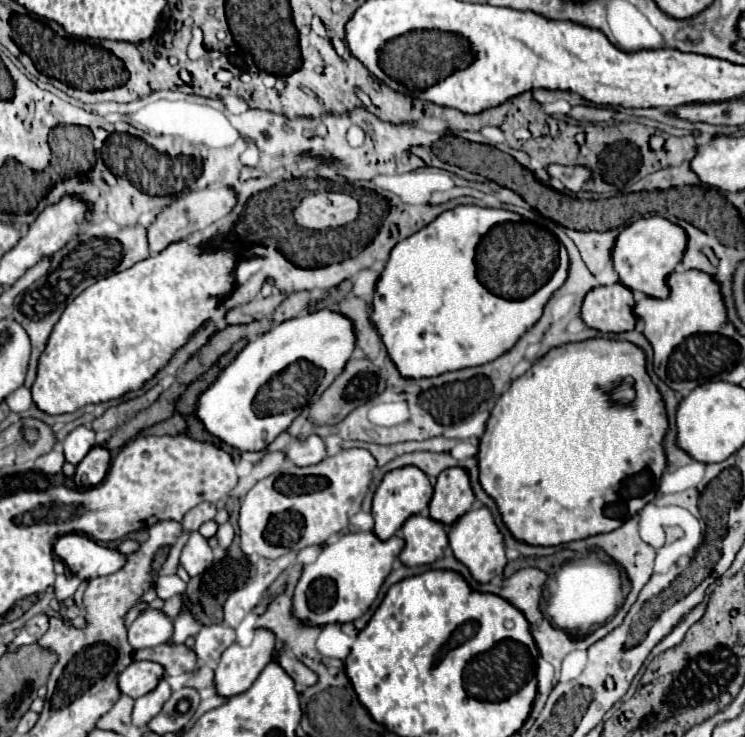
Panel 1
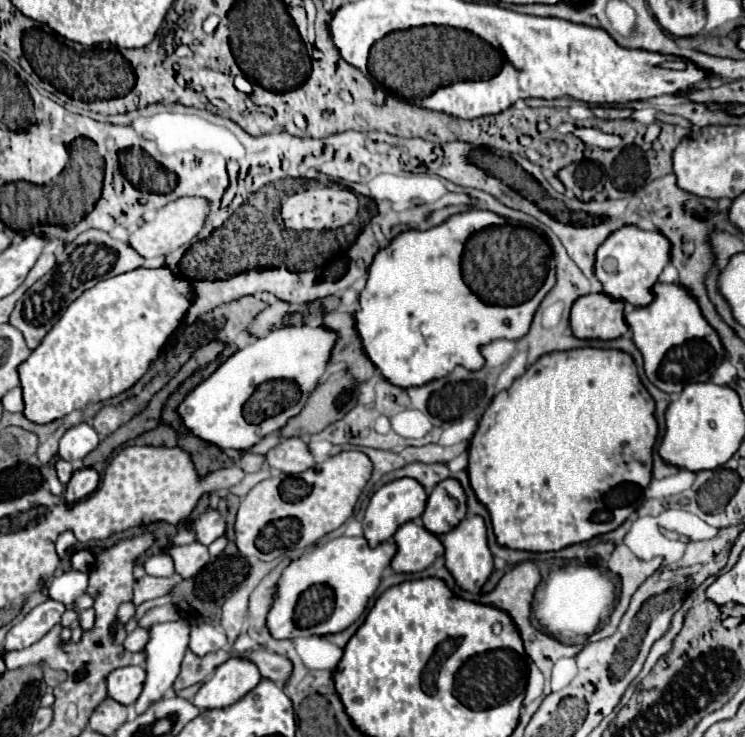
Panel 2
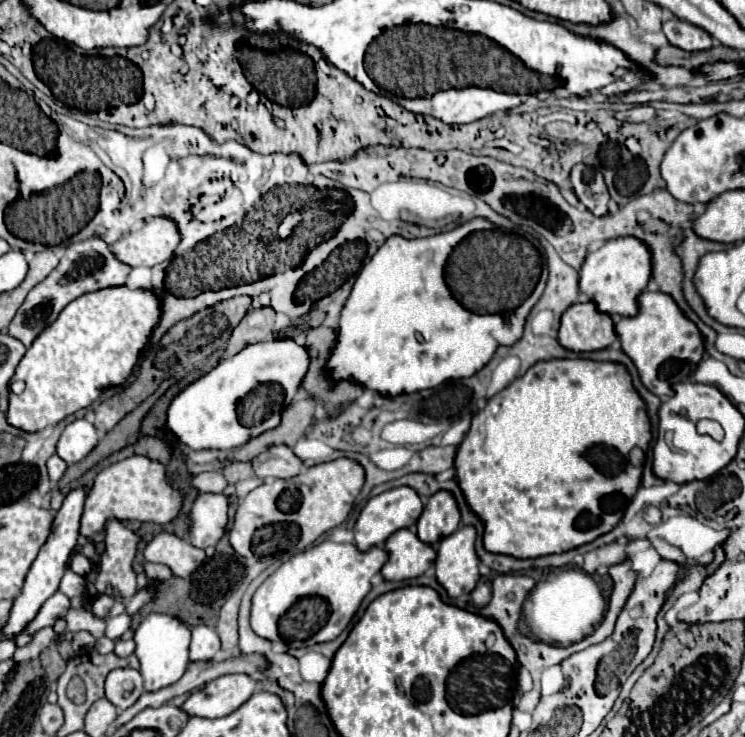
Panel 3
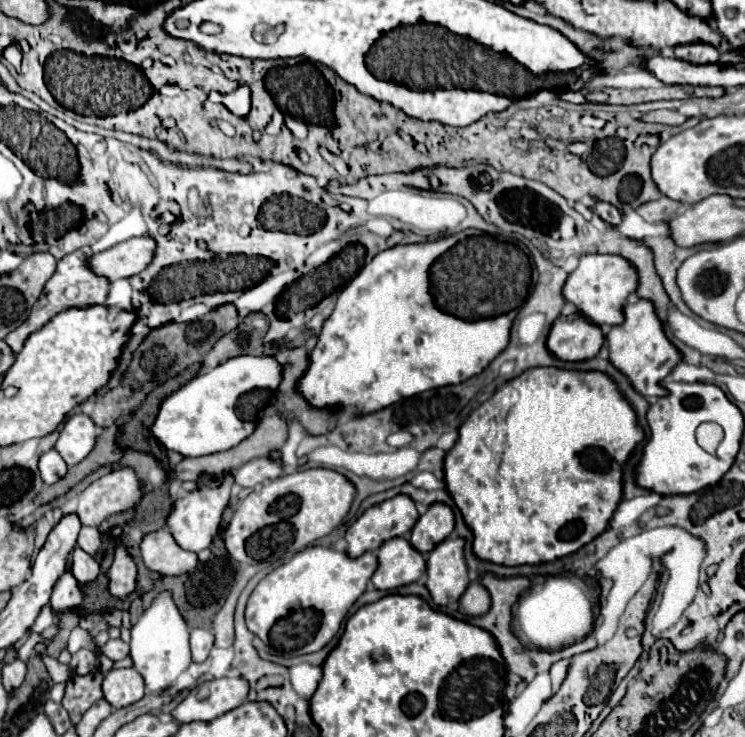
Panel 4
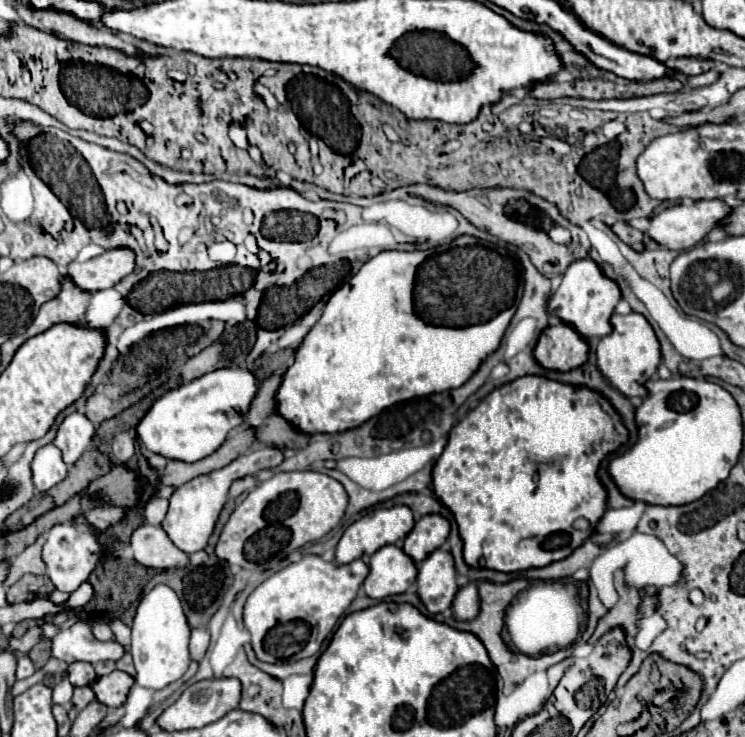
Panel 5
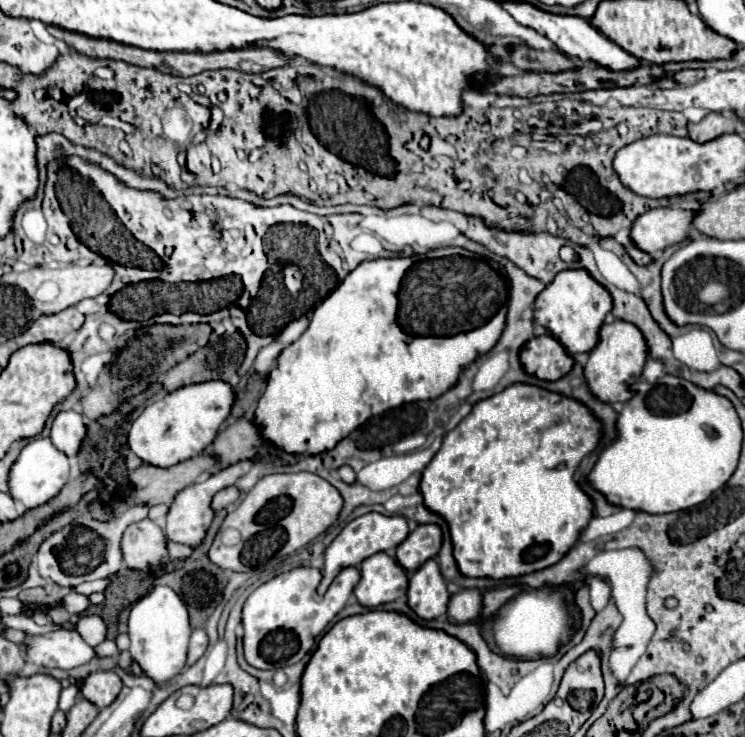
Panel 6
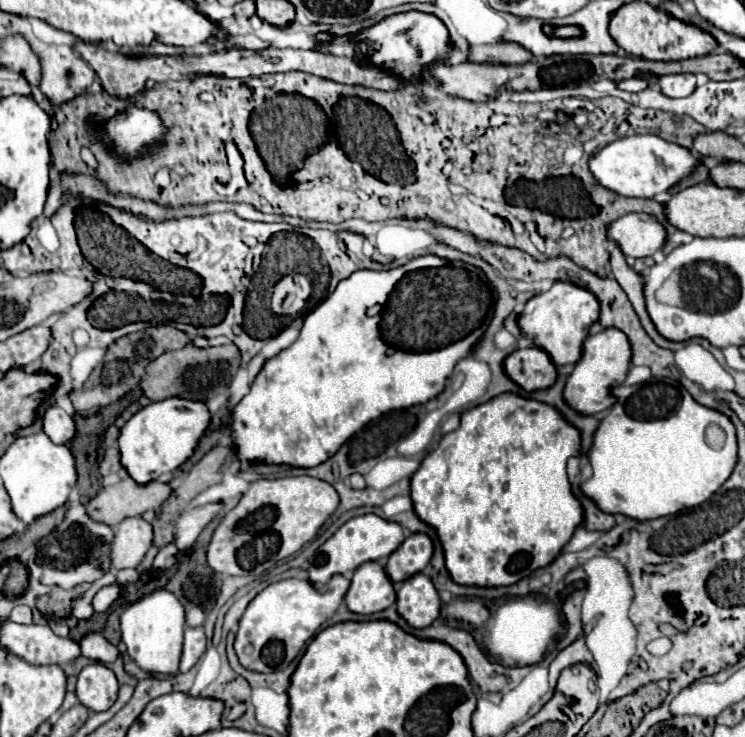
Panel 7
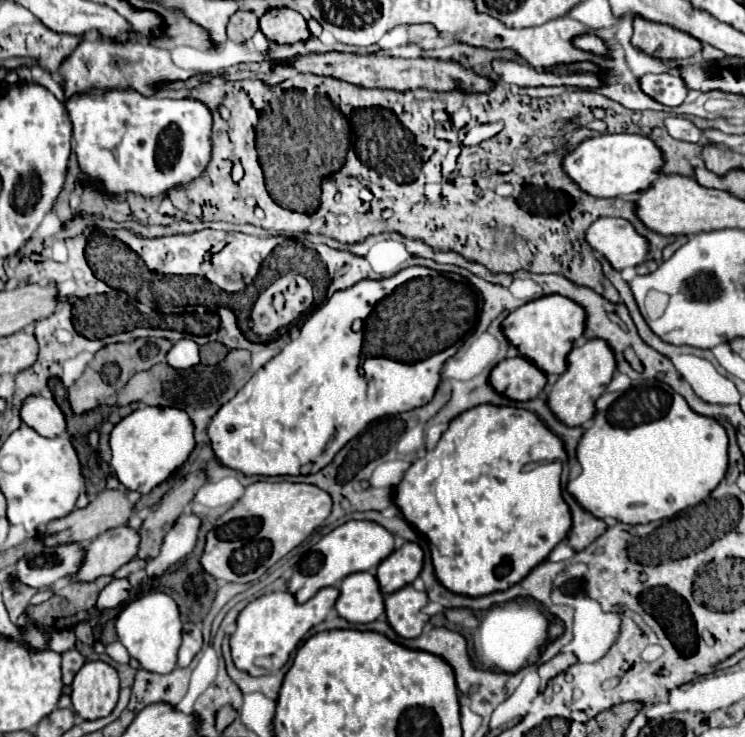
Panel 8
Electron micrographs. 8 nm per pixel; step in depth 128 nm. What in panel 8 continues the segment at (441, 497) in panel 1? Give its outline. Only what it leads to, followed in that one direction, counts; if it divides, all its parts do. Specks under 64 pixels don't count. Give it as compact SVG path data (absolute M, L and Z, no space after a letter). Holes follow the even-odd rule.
M404 542L398 550L394 550L376 572L380 588L384 594L396 592L406 584L412 584L424 564L424 550L416 542Z

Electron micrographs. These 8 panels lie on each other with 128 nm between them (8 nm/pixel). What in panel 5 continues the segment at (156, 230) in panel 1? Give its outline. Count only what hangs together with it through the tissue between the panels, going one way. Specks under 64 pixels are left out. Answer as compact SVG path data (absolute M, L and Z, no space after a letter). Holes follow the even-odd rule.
M120 246L106 250L104 254L88 260L88 262L70 262L66 274L72 276L78 288L84 290L106 290L118 284L124 276L134 272L136 254L132 248Z

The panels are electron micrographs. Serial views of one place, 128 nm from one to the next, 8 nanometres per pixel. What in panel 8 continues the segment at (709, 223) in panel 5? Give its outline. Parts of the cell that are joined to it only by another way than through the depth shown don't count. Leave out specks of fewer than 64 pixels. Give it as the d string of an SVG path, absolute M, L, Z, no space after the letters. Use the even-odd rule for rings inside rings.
M600 218L588 232L586 242L606 256L616 270L638 266L648 256L648 240L636 232L632 222L624 218Z

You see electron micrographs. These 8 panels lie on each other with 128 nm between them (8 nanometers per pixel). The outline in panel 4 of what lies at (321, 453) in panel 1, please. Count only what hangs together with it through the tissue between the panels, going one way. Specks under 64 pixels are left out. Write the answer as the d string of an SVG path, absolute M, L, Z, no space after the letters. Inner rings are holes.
M268 456L262 458L254 458L248 464L244 464L242 468L238 468L234 472L234 480L236 484L244 486L244 488L254 488L256 484L262 484L264 480L274 480L278 476L282 476L284 468L280 460L272 460Z

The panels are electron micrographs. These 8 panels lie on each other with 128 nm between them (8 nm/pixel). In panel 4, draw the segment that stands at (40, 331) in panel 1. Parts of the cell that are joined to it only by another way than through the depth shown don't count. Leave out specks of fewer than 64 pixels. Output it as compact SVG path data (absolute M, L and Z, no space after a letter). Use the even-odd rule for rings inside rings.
M84 246L84 248L74 250L74 252L70 252L70 254L66 254L64 258L58 260L56 272L54 272L52 278L46 282L46 286L44 286L42 294L38 296L36 304L32 306L32 312L28 314L28 318L26 318L16 330L12 330L12 332L6 336L6 342L10 344L10 348L12 348L16 354L22 350L26 338L28 338L32 332L40 330L46 322L50 322L50 318L54 318L54 316L60 314L62 310L68 310L68 308L72 308L72 306L82 308L82 306L92 306L92 304L104 304L104 300L106 300L106 296L108 296L108 290L110 290L110 280L108 280L106 276L98 276L98 274L90 268L90 264L88 264L90 256L92 256L92 248L90 248L90 246Z

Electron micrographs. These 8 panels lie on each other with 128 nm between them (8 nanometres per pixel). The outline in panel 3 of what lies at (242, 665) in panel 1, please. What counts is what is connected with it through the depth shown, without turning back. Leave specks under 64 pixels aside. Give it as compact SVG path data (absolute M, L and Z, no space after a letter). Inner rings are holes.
M224 674L206 684L202 690L192 692L182 708L190 716L228 716L240 708L256 692L256 688L258 682L248 674Z

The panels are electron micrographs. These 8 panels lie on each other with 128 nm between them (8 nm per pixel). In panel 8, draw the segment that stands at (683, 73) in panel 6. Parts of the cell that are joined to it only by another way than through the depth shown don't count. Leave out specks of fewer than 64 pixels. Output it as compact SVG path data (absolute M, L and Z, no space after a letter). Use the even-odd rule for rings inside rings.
M664 72L664 74L646 74L640 78L640 88L666 106L680 106L686 96L688 88L682 80L682 76L676 72Z

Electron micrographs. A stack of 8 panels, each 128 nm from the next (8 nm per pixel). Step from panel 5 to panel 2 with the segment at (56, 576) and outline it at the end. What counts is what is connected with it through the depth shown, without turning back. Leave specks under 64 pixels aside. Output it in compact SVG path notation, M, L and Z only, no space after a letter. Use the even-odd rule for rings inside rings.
M46 600L44 604L36 606L30 614L24 616L22 622L14 624L4 640L2 650L12 652L12 650L22 650L38 642L54 624L60 622L60 616L64 614L64 604L56 600Z

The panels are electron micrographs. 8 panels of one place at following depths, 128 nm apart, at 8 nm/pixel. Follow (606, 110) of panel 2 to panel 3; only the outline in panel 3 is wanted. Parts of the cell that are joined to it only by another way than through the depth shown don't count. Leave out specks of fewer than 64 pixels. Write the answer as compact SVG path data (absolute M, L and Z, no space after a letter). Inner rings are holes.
M634 106L630 110L624 110L624 112L616 112L614 116L618 120L624 120L624 122L648 122L650 118L654 118L654 108L650 106Z

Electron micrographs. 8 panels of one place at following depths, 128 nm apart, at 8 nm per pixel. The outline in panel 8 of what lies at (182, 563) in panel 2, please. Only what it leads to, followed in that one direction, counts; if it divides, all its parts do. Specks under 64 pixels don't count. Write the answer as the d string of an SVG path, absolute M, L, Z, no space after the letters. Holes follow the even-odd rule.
M118 526L96 536L86 546L86 560L74 580L90 582L98 576L116 572L138 554L138 544L140 534L130 526Z

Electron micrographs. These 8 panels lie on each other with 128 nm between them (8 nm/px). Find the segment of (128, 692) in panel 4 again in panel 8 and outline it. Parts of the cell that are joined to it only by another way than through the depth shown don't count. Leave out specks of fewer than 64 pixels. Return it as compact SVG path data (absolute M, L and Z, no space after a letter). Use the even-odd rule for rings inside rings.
M86 662L72 682L74 712L84 720L96 720L108 716L118 702L118 674L102 662Z

